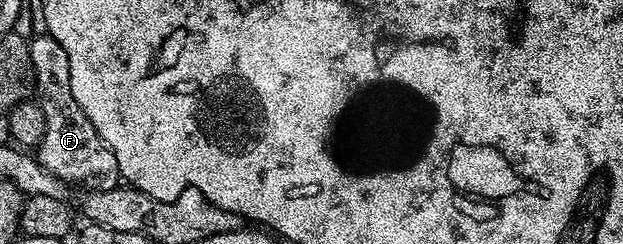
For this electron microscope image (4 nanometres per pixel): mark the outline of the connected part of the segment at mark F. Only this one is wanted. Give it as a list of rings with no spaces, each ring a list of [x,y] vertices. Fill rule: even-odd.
[[[41,33],[36,40],[33,38],[28,48],[34,69],[34,91],[46,117],[46,133],[38,148],[40,164],[61,184],[96,187],[92,189],[97,192],[113,191],[122,179],[118,161],[106,141],[102,141],[98,129],[94,129],[90,117],[82,113],[82,105],[74,101],[70,85],[70,61],[66,49],[62,49],[62,45],[58,45],[58,41],[54,41],[47,33]]]

